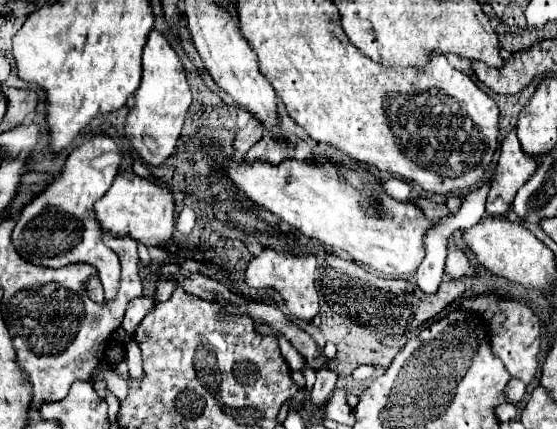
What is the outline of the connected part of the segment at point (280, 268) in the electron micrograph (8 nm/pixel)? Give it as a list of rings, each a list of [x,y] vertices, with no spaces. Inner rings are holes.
[[[265,249],[259,257],[251,259],[249,267],[245,269],[243,281],[247,287],[253,287],[253,289],[277,291],[283,297],[291,315],[297,319],[313,321],[313,317],[319,313],[319,291],[315,287],[315,281],[317,281],[317,259],[315,259],[315,255],[295,257],[295,255],[289,255],[285,251]]]

